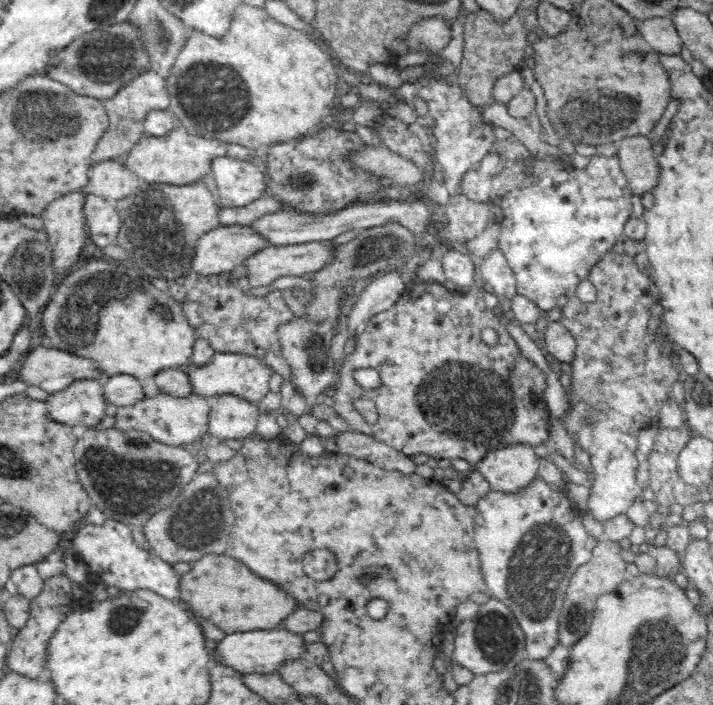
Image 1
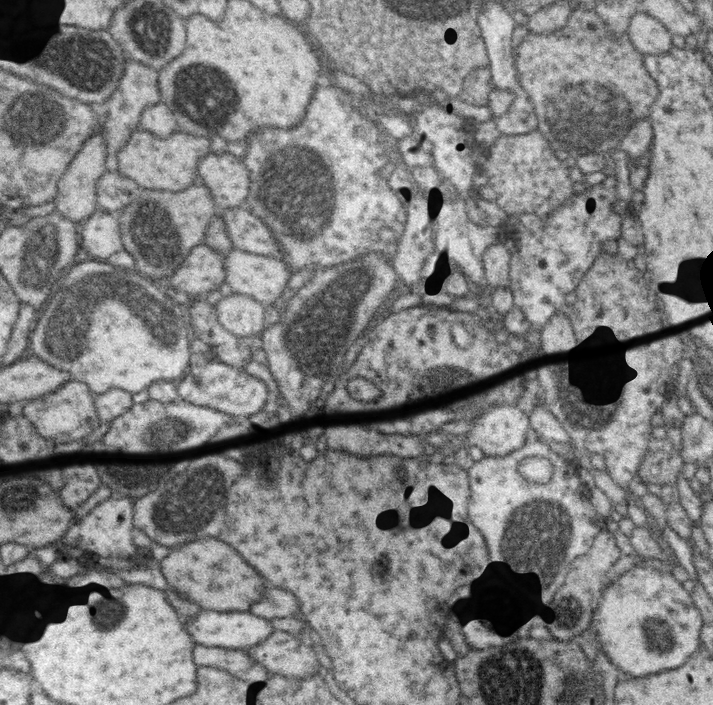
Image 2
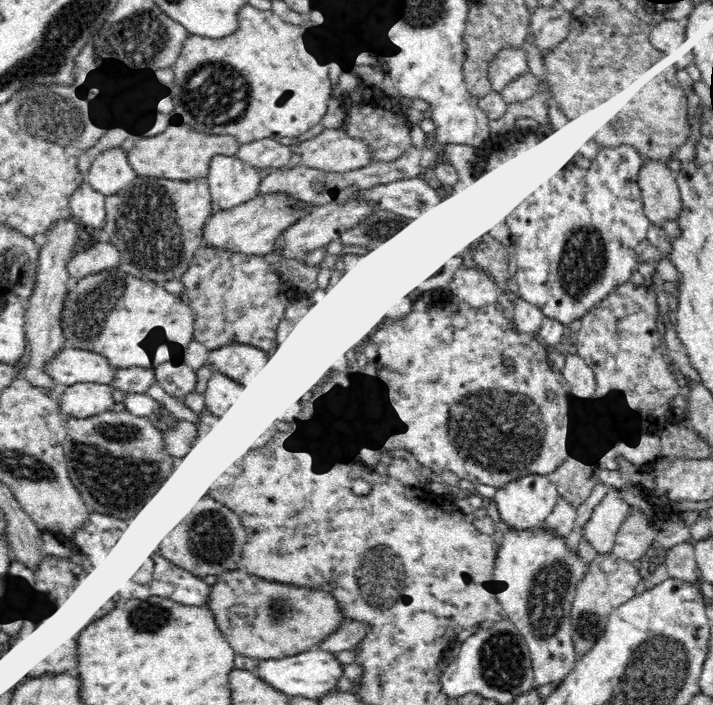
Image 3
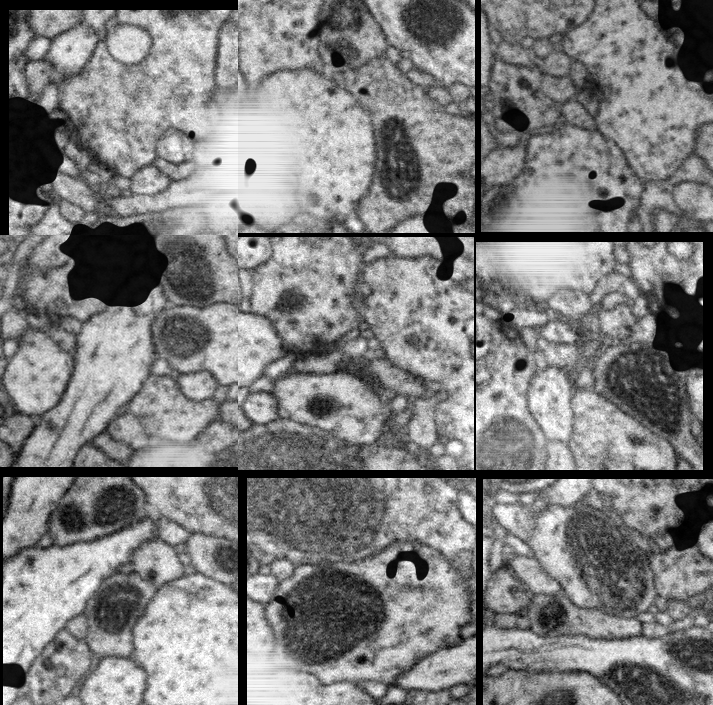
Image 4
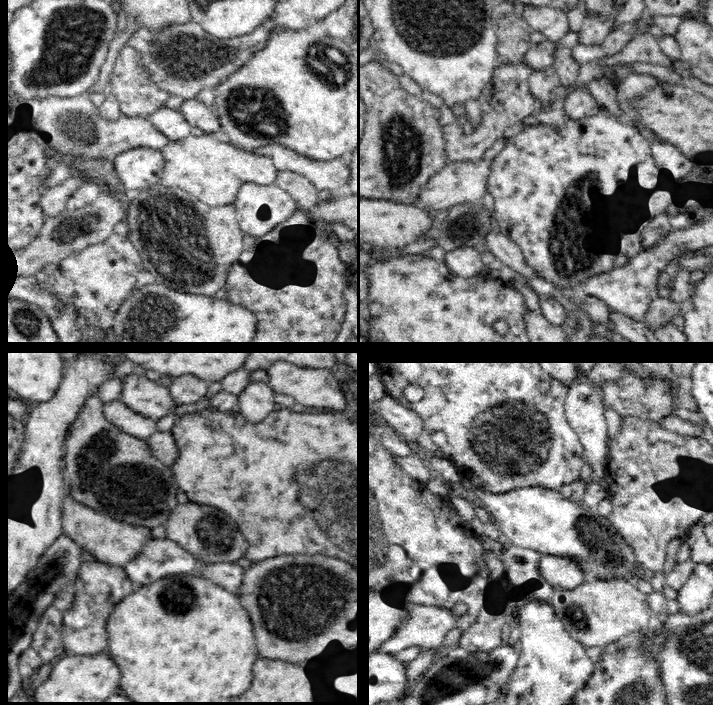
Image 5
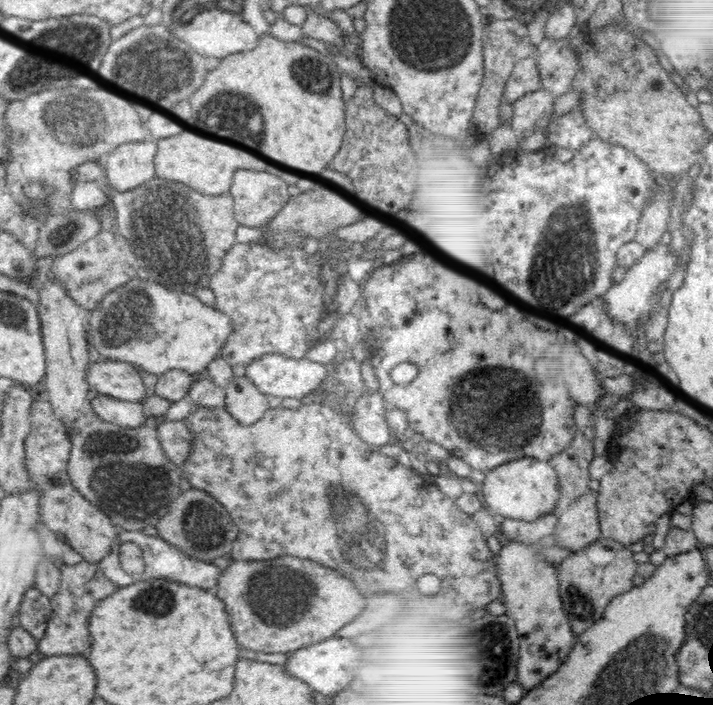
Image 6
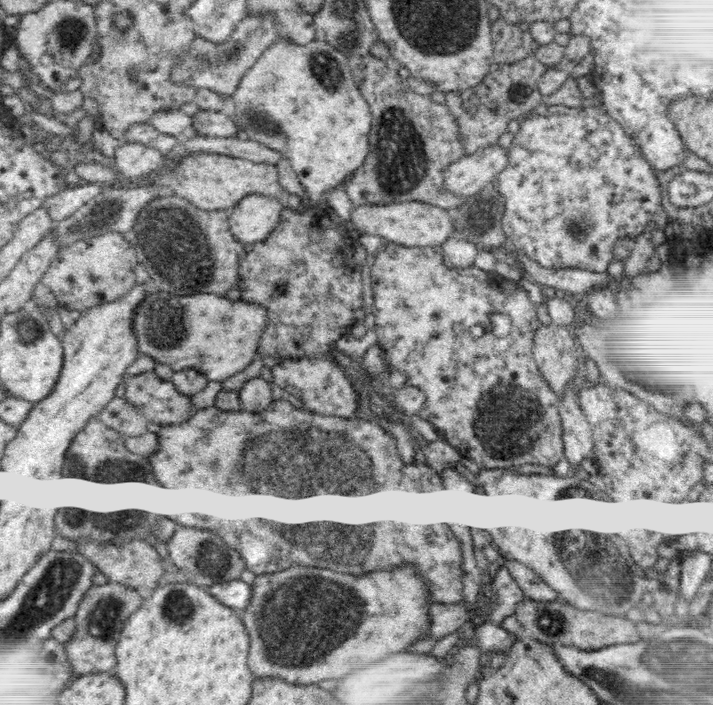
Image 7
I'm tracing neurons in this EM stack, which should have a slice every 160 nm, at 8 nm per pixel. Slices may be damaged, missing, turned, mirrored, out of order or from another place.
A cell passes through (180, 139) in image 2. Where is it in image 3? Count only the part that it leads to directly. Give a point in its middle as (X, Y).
(179, 152)

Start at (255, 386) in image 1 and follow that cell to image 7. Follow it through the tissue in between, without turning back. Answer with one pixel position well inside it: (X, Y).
(326, 389)

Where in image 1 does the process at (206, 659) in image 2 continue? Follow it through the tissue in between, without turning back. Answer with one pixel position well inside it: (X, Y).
(272, 688)

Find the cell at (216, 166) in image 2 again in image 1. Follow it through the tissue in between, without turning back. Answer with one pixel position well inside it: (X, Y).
(240, 183)

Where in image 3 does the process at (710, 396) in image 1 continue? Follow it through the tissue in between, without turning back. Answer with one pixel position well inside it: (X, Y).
(702, 407)

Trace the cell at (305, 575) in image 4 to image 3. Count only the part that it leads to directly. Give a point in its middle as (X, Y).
(264, 620)

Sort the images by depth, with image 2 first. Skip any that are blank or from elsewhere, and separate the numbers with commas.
2, 1, 3, 6, 5, 7, 4

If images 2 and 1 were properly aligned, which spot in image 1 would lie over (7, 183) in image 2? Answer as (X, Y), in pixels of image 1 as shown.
(5, 174)

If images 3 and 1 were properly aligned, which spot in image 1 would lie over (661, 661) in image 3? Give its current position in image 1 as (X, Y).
(652, 651)

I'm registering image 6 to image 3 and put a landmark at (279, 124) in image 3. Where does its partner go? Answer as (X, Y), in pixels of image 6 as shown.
(285, 148)

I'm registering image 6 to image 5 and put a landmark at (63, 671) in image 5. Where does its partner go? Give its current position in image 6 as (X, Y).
(56, 672)

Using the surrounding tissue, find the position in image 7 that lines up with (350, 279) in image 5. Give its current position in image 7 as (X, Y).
(344, 276)

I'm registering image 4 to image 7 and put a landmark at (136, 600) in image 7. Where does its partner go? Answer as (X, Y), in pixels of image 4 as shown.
(140, 590)

